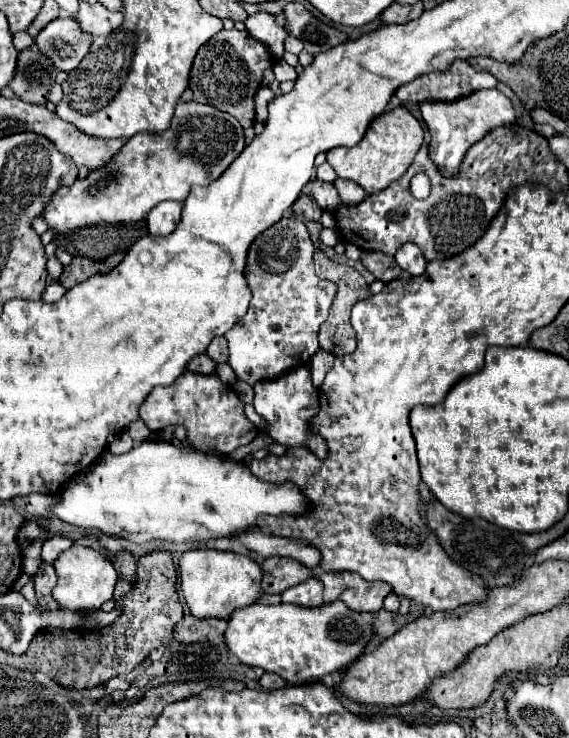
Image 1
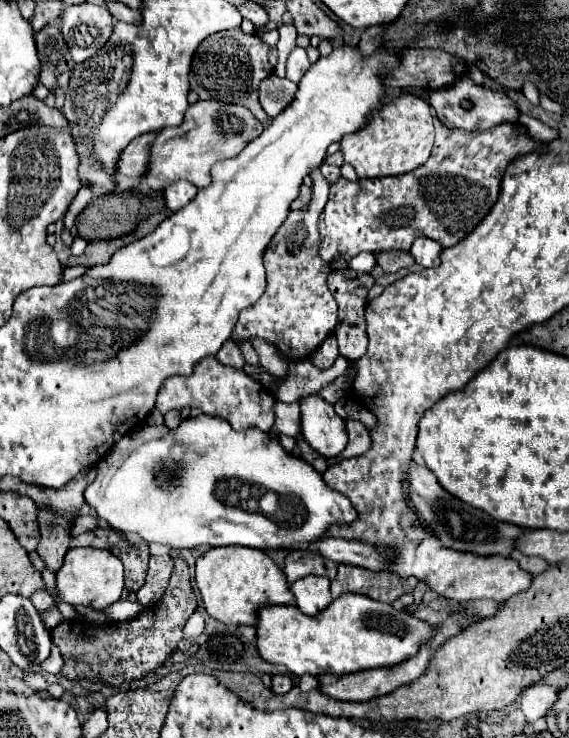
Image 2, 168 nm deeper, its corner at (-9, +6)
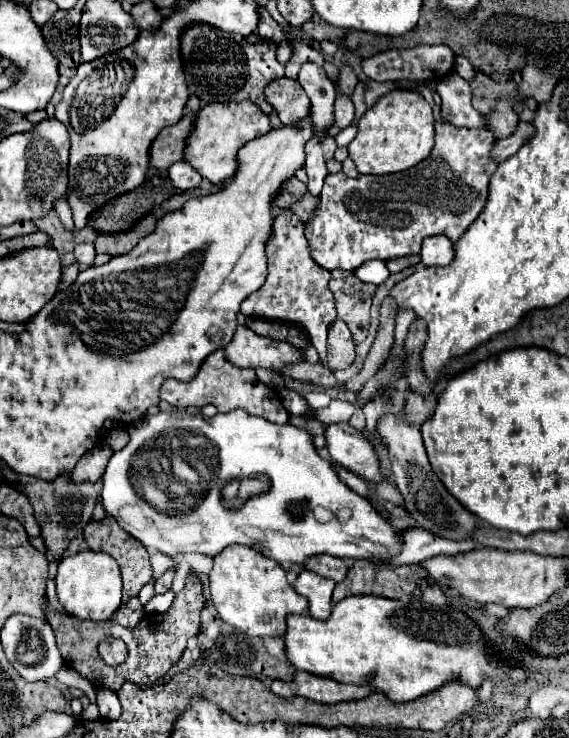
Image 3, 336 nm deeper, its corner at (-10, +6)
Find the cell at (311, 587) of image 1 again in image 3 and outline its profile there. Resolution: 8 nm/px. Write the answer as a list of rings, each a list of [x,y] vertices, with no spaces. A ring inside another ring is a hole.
[[[302,570],[294,582],[294,588],[308,598],[310,602],[310,616],[316,620],[326,620],[332,612],[332,590],[336,582],[322,578],[316,572]]]

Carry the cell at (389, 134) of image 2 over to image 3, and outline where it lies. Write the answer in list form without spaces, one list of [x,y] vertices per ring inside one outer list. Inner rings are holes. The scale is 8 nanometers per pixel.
[[[392,90],[358,120],[358,136],[350,142],[348,152],[360,174],[392,174],[416,166],[428,158],[432,148],[434,118],[430,104],[418,92]]]

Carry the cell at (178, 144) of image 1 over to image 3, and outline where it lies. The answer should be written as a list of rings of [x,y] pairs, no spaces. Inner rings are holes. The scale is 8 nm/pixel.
[[[244,100],[244,102],[208,104],[196,116],[196,126],[188,138],[188,144],[184,150],[184,160],[192,162],[192,166],[196,166],[196,170],[200,170],[200,174],[204,178],[208,178],[212,184],[226,182],[238,170],[238,162],[236,162],[238,150],[246,142],[250,142],[258,136],[264,136],[270,130],[272,130],[270,118],[254,102]]]

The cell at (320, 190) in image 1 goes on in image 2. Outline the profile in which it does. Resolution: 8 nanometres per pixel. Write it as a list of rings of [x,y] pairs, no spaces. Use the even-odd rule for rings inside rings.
[[[323,162],[323,166],[321,166],[321,174],[323,174],[323,178],[325,178],[329,184],[335,184],[335,182],[341,178],[341,170],[339,170],[337,166],[327,164],[327,162]]]

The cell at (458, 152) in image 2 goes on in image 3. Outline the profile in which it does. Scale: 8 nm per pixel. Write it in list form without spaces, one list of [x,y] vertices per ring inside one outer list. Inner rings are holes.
[[[436,124],[436,146],[434,150],[430,152],[430,156],[426,160],[422,160],[420,164],[416,164],[414,168],[408,168],[404,172],[396,172],[396,174],[388,174],[388,176],[358,176],[358,178],[348,178],[344,176],[342,172],[338,174],[328,174],[326,176],[326,182],[324,182],[324,188],[320,192],[320,198],[318,198],[318,206],[314,208],[314,214],[312,214],[312,220],[306,222],[306,240],[308,240],[308,246],[310,246],[310,256],[316,264],[320,264],[322,268],[326,270],[356,270],[360,268],[366,260],[372,260],[372,258],[378,258],[378,260],[392,260],[392,258],[402,258],[402,256],[412,256],[412,254],[420,254],[420,246],[422,246],[422,240],[428,238],[428,236],[436,236],[436,234],[444,234],[448,236],[452,242],[456,242],[464,232],[466,228],[478,218],[478,214],[482,212],[484,204],[486,204],[486,198],[488,198],[488,180],[490,180],[490,174],[496,170],[496,162],[492,162],[490,158],[490,148],[494,146],[494,138],[492,134],[486,134],[484,128],[458,128],[458,126],[452,126],[452,124]]]

